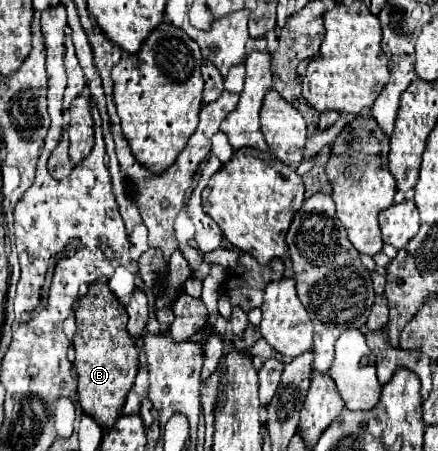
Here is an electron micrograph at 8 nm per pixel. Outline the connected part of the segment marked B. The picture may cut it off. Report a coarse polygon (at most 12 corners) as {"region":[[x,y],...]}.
{"region":[[96,281],[76,309],[78,401],[104,429],[138,371],[126,309]]}

